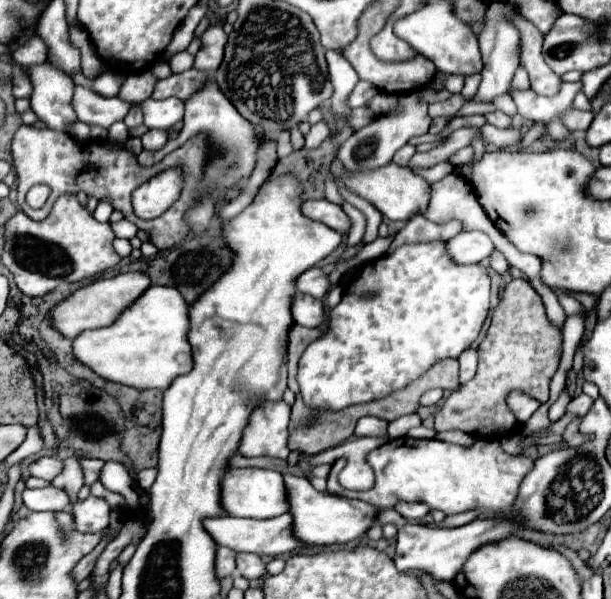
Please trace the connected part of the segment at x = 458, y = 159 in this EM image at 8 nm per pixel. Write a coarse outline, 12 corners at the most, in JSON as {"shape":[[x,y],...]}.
{"shape":[[473,148],[455,152],[455,156],[449,156],[449,162],[453,166],[469,162],[473,158]]}

